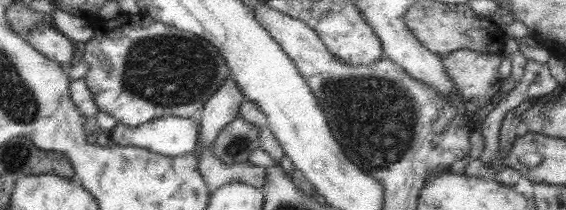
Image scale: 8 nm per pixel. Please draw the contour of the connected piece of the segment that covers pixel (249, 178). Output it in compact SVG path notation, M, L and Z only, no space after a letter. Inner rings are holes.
M228 76L226 80L224 80L224 84L220 84L220 88L216 88L216 92L208 98L208 102L202 106L202 114L200 114L200 122L198 122L198 152L196 152L196 156L198 156L198 172L204 176L204 182L206 182L206 188L208 188L208 192L212 194L212 190L218 190L218 188L222 188L224 184L228 184L228 182L242 182L242 184L246 184L246 186L250 186L250 188L258 188L258 190L262 190L262 186L264 186L264 182L266 182L266 172L264 172L264 168L260 168L260 166L248 166L248 162L244 162L244 164L232 164L232 166L222 166L214 156L212 156L212 152L210 152L210 148L212 148L212 140L216 140L216 136L224 130L224 128L228 128L228 124L234 120L234 118L238 118L238 110L240 110L240 104L244 102L244 96L242 96L242 92L240 92L240 88L236 86L236 82Z

